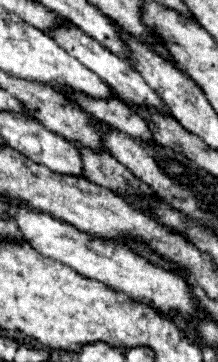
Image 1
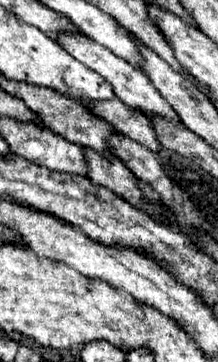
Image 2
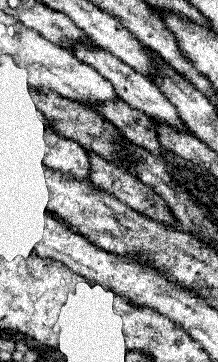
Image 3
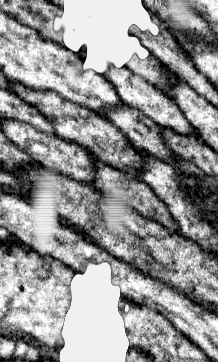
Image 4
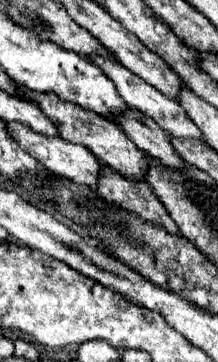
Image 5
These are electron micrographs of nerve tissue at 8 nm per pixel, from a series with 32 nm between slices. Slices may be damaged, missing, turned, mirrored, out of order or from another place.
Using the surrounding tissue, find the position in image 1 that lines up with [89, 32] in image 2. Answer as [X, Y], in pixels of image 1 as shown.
[89, 31]

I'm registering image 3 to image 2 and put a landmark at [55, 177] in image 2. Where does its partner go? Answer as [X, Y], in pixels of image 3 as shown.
[56, 176]

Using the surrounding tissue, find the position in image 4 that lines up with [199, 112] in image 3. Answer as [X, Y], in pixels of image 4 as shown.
[202, 114]

